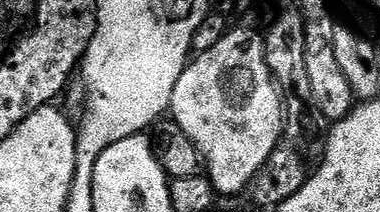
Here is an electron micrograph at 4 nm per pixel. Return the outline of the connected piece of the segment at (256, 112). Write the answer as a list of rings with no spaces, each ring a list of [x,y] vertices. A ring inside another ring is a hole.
[[[245,27],[226,30],[225,36],[211,49],[200,52],[186,66],[185,72],[175,85],[171,117],[195,141],[197,152],[203,160],[204,170],[213,182],[218,196],[237,195],[248,188],[253,180],[266,167],[274,150],[282,142],[281,130],[287,127],[287,112],[283,106],[281,92],[269,72],[265,56],[265,41],[260,34],[248,31]]]

